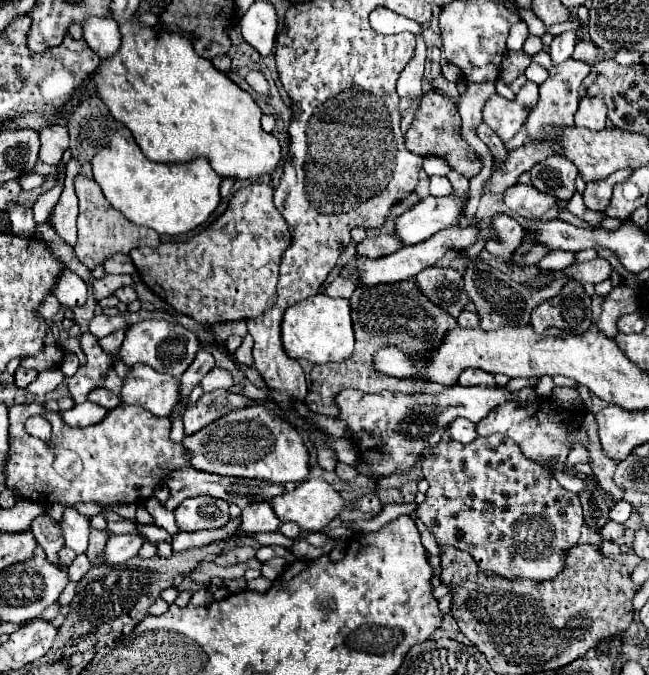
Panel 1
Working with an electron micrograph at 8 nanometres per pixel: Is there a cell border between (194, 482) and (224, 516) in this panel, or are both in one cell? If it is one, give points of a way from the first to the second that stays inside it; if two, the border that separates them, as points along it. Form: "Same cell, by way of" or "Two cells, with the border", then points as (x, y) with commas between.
Two cells, with the border (174, 512), (178, 505), (182, 504), (182, 501), (190, 497), (217, 497), (227, 501), (229, 504)

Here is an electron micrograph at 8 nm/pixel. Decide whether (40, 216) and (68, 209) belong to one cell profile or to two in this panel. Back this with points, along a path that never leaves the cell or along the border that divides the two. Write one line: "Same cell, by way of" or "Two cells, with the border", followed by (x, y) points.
Two cells, with the border (51, 216), (51, 212), (54, 210), (56, 203), (58, 203), (58, 201), (60, 200), (64, 188), (65, 166)

